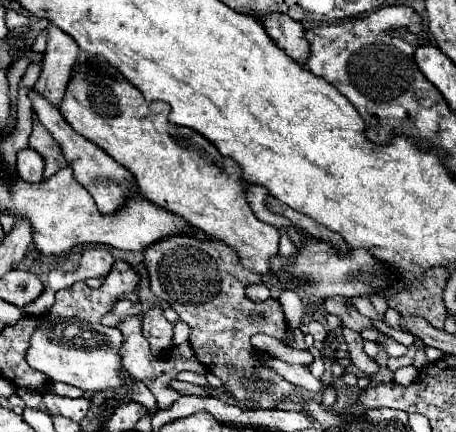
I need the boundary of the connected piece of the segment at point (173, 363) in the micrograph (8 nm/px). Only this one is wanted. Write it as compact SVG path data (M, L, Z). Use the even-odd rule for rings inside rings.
M143 314L131 316L131 318L123 318L123 320L117 324L117 328L121 328L121 334L125 336L125 344L121 346L121 364L123 364L123 368L125 368L135 380L143 382L143 384L155 394L159 408L167 408L167 406L171 406L171 404L177 400L177 396L181 396L179 392L171 390L167 384L169 384L171 380L175 380L175 376L177 376L179 372L183 372L183 370L199 372L201 366L199 366L199 362L197 362L195 356L193 356L193 358L171 356L171 360L159 360L159 358L155 358L155 356L151 354L151 350L149 350L149 342L147 342L145 336L141 334L141 320L143 320Z

